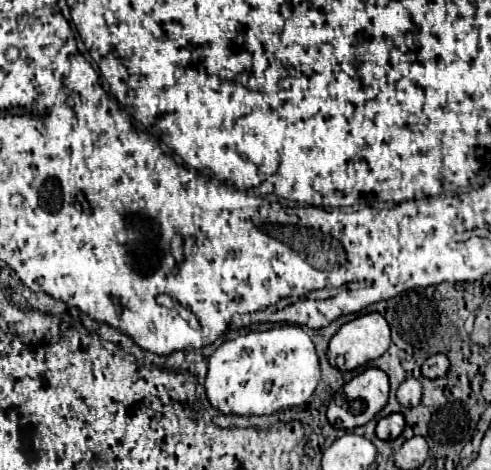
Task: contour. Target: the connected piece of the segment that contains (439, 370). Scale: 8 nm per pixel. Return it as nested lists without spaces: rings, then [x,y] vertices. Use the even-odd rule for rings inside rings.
[[[438,353],[438,355],[432,355],[432,357],[428,357],[428,359],[424,361],[424,365],[422,365],[422,375],[428,377],[428,379],[438,379],[438,377],[444,377],[444,375],[446,375],[448,367],[450,367],[448,357],[442,355],[442,353]]]

